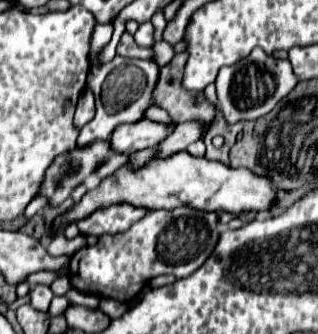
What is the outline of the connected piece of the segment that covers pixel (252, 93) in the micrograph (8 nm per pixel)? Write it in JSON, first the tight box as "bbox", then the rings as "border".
{"bbox":[216,49,298,125],"border":[[[254,49],[244,61],[238,61],[232,67],[220,69],[216,77],[216,93],[218,93],[218,109],[224,119],[234,125],[238,121],[252,121],[266,113],[270,113],[292,89],[298,79],[292,71],[290,61],[282,61],[266,55],[262,49]]]}

